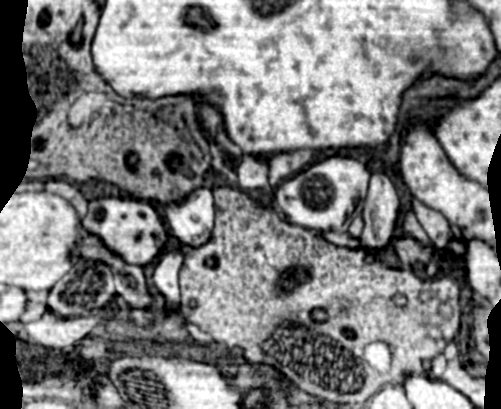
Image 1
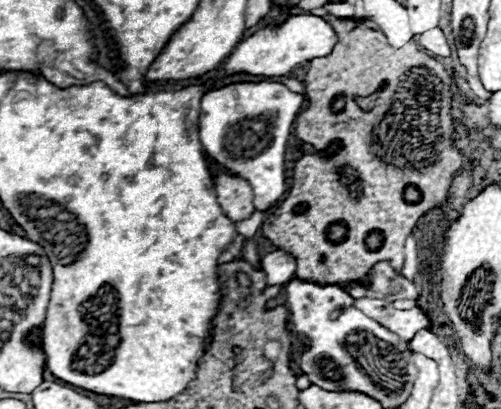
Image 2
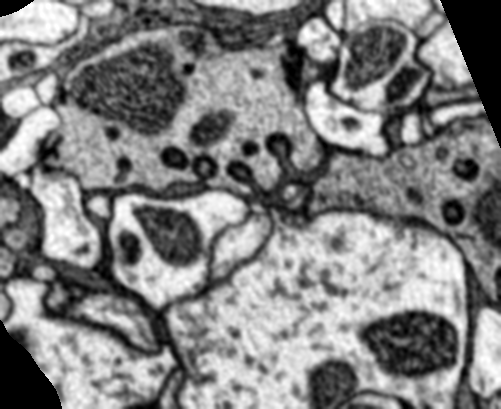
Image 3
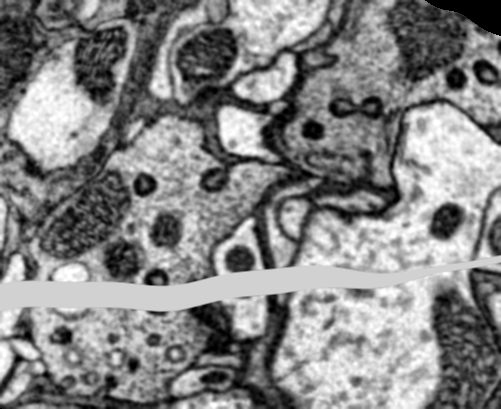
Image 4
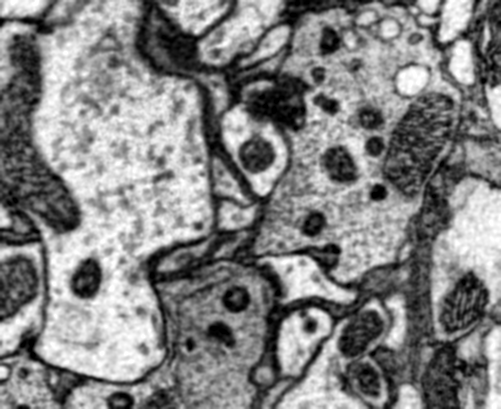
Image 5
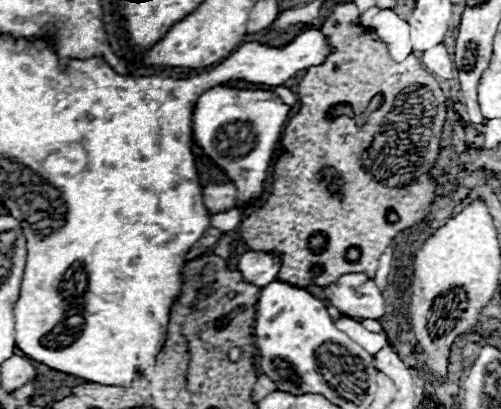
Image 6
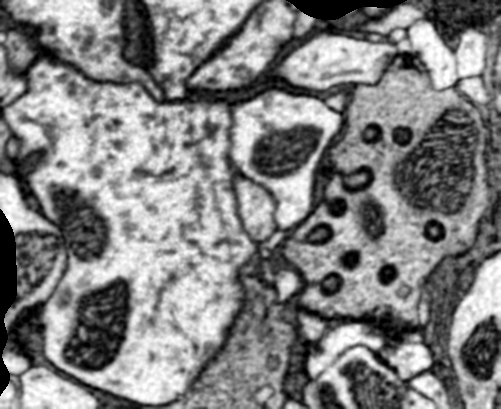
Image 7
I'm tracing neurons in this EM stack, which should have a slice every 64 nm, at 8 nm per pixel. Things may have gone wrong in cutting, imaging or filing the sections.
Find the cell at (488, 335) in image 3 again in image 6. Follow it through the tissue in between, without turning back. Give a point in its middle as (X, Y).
(16, 371)

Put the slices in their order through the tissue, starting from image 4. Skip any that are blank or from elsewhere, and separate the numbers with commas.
4, 5, 1, 6, 2, 7, 3

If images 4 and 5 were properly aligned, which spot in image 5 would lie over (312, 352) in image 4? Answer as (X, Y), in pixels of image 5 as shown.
(166, 117)

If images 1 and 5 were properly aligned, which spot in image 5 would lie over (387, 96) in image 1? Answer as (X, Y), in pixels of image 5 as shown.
(155, 91)

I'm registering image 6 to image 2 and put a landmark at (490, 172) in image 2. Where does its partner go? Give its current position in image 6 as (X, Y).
(476, 202)

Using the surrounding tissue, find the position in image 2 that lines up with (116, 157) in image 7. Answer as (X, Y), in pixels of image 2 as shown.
(89, 164)

